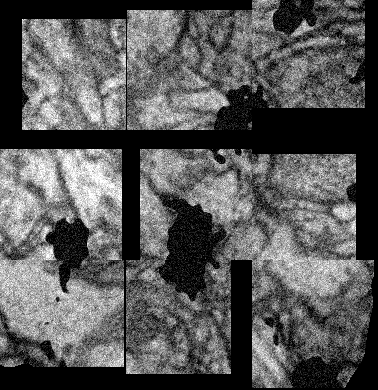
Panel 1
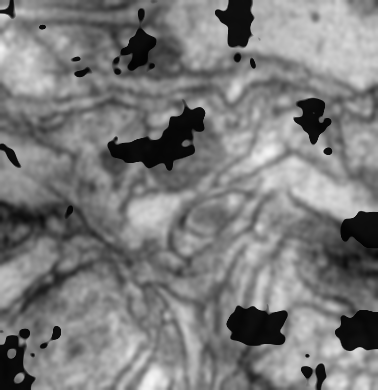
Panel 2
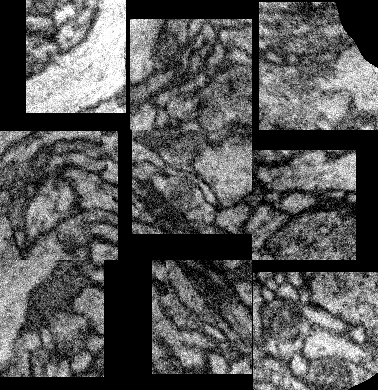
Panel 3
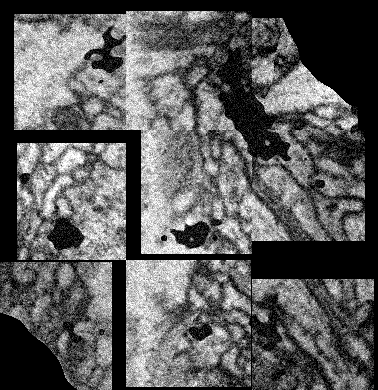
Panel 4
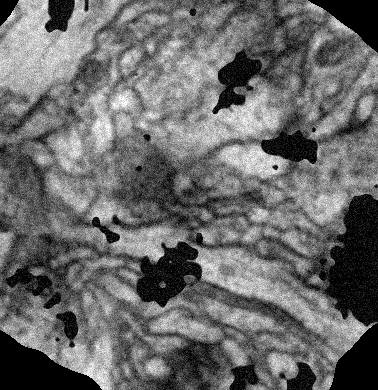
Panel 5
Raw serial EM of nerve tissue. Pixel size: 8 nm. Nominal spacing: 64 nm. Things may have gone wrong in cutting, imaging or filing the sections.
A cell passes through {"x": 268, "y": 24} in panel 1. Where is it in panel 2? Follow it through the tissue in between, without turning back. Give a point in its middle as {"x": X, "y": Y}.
{"x": 153, "y": 376}

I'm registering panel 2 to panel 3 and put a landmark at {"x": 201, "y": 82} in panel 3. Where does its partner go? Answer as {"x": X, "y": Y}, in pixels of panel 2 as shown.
{"x": 130, "y": 103}

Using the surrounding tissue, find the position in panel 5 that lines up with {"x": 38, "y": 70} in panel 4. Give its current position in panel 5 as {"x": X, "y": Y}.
{"x": 37, "y": 74}

